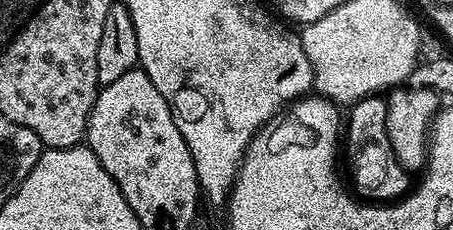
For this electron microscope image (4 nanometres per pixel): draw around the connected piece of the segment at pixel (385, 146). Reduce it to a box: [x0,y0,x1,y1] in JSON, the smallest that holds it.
[345,95,411,203]

